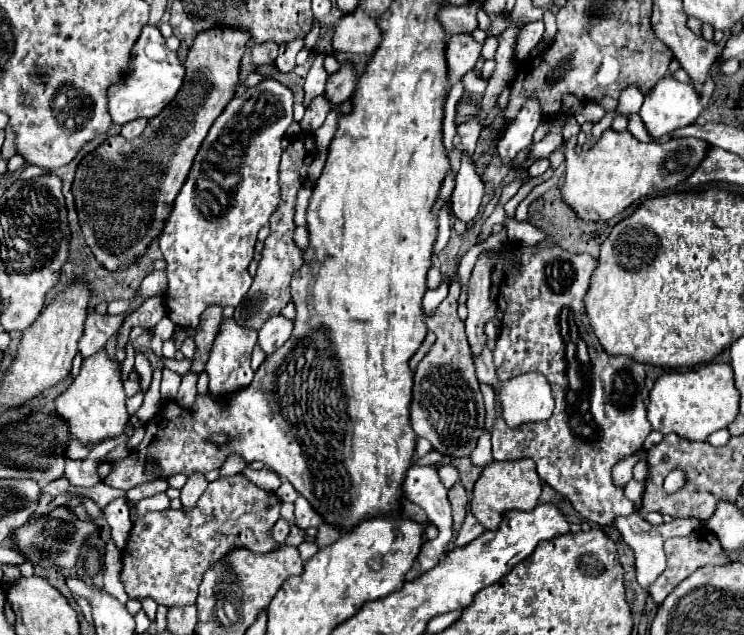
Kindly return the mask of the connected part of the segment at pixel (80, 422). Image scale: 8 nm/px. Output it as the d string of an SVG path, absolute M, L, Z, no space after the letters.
M105 351L99 355L91 355L83 361L79 377L71 383L71 387L57 397L57 413L67 423L71 437L75 437L85 447L95 447L107 439L115 439L123 435L125 425L129 421L129 413L125 407L125 393L121 383L121 367L107 357Z

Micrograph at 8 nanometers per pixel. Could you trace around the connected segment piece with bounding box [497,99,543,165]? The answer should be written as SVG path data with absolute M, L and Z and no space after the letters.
M527 99L527 103L523 105L523 111L519 111L515 121L505 131L503 139L497 143L497 153L503 165L511 165L515 155L533 141L533 131L541 123L541 119L543 115L539 111L539 101Z

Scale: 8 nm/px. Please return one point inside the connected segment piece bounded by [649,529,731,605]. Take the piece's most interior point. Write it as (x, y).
(686, 554)

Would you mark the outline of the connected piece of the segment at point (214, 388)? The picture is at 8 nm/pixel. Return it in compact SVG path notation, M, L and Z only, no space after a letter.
M227 319L221 325L221 333L217 335L213 349L211 349L211 357L207 361L207 375L209 375L209 393L219 399L225 401L231 393L245 389L251 379L253 379L253 371L251 371L251 353L255 347L255 337L257 331L243 331L243 327L239 327L237 323L231 323L231 319Z

